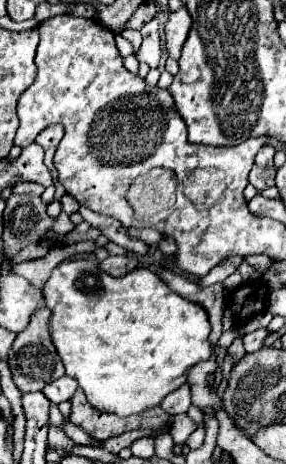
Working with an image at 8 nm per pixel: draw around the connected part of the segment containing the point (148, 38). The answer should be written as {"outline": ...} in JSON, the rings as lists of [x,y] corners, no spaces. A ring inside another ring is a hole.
{"outline":[[[153,18],[149,24],[145,24],[141,28],[141,34],[143,34],[143,44],[135,52],[135,56],[137,56],[139,62],[147,62],[151,68],[157,68],[159,58],[161,58],[161,42],[157,18]]]}

